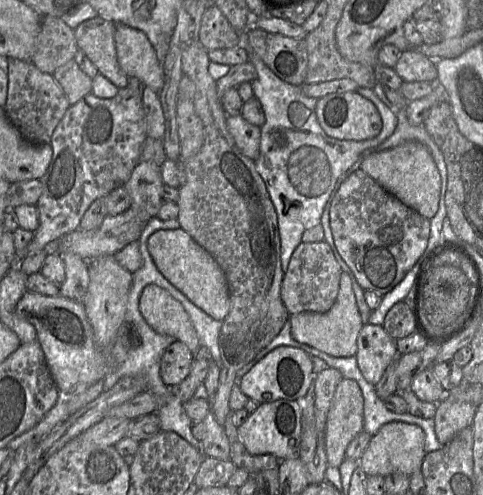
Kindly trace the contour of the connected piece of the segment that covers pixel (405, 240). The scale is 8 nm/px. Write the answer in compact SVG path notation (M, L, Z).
M361 169L341 185L330 206L334 245L366 291L385 295L395 288L424 254L430 220L406 206Z

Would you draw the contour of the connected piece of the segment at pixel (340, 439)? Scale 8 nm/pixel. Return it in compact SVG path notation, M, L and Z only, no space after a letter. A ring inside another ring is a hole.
M342 378L334 392L325 427L325 452L328 465L338 468L345 460L345 450L354 437L363 431L364 398L355 380Z

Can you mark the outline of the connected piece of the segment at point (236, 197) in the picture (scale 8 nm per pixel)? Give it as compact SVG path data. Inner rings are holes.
M200 42L189 46L182 55L184 75L195 84L194 107L204 127L204 143L200 151L188 160L183 160L185 181L179 189L178 221L180 229L209 252L222 269L228 284L230 311L222 322L219 333L220 370L216 393L211 401L211 411L224 433L224 422L233 411L229 407L232 386L238 383L235 373L250 363L279 334L290 319L282 300L281 285L284 271L281 264L281 244L275 207L263 179L256 171L255 161L248 158L237 147L227 128L227 118L222 98L217 90L217 81L209 73L208 51Z

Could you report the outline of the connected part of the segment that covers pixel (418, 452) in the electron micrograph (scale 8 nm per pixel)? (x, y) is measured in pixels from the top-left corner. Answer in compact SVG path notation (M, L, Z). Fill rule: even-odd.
M404 422L387 423L372 435L368 446L359 459L359 466L368 476L386 477L395 472L411 476L416 470L420 469L426 454L424 438L423 430L417 425Z

